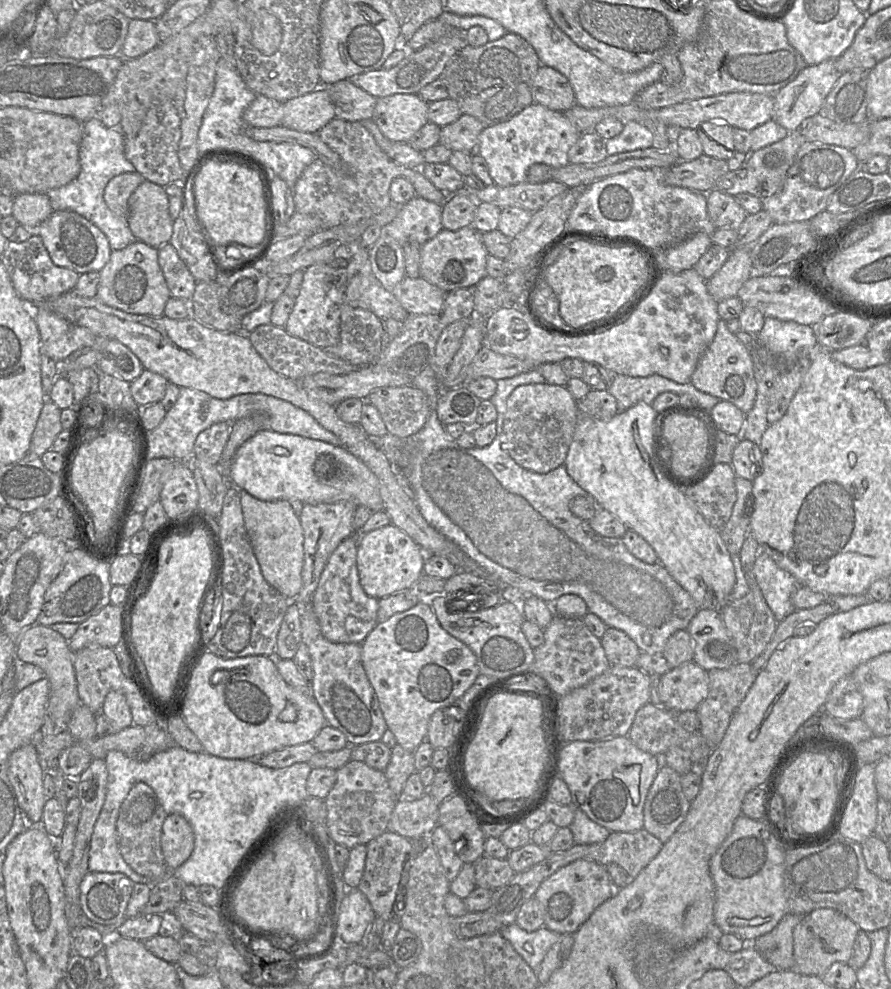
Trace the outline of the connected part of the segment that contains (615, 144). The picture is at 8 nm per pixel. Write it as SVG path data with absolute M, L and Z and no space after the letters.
M634 121L624 123L623 130L619 135L605 140L605 149L608 156L651 146L651 132L642 124Z

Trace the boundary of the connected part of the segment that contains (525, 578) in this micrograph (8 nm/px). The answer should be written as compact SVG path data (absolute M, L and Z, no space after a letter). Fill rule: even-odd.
M431 367L412 379L412 386L428 397L430 414L423 428L410 438L399 438L390 433L368 438L383 451L394 465L394 453L407 441L413 441L411 463L400 472L410 488L425 521L455 543L471 559L496 575L503 585L518 589L527 596L534 596L546 603L554 603L566 594L583 599L588 612L596 615L607 627L624 632L642 651L648 654L662 653L669 637L678 630L686 630L699 608L689 595L657 562L647 564L630 554L620 538L608 538L597 534L584 521L569 510L569 502L576 496L589 495L568 475L564 465L539 474L519 466L504 450L503 423L506 401L520 385L547 383L538 369L532 369L512 378L496 380L495 394L489 399L496 408L496 436L486 447L462 448L446 431L437 417L437 401L440 395L439 372Z

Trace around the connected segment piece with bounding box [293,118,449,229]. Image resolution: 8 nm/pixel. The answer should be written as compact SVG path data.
M334 118L319 131L318 136L351 167L351 175L338 174L316 159L303 170L294 185L296 212L319 216L324 223L324 229L354 224L380 213L391 203L389 188L397 177L411 182L416 197L443 205L449 196L426 179L420 169L409 169L390 159L360 122Z

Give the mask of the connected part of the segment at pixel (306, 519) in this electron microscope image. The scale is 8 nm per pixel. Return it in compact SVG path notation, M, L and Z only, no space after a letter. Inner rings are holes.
M342 501L332 504L303 504L299 516L304 534L304 562L302 569L302 588L297 597L292 600L299 606L310 604L317 589L320 576L334 550L346 538L353 535L352 520L356 506L352 502Z

